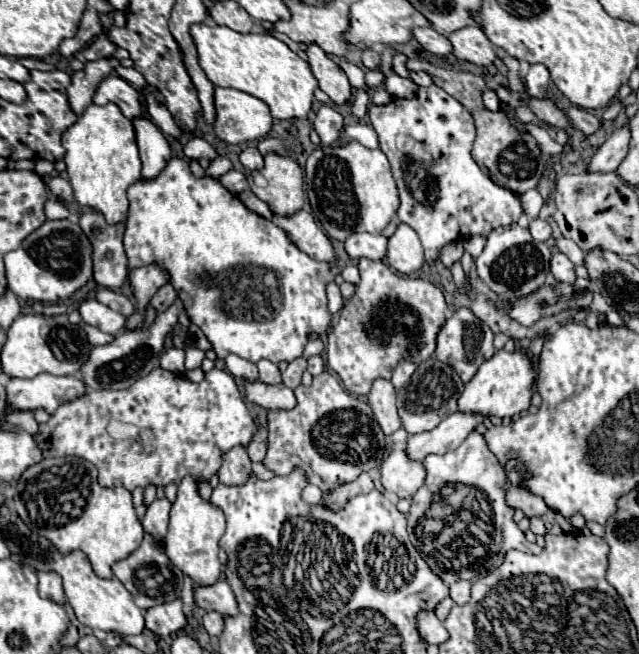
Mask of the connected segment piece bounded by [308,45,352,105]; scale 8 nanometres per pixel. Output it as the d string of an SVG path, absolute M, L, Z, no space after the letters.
M318 45L308 47L308 63L318 81L318 87L336 103L344 105L352 99L352 85L346 73L338 67L336 61L328 59Z

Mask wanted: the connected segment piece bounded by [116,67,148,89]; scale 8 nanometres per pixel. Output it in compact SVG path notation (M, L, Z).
M118 67L116 69L116 73L124 79L124 81L128 81L130 85L134 85L134 87L138 87L138 89L146 89L148 87L148 83L146 83L146 79L142 77L142 73L138 73L136 69L126 69L126 67Z

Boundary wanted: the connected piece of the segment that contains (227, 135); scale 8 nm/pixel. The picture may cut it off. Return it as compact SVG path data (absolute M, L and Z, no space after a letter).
M216 87L214 89L214 111L216 111L216 119L214 119L212 131L220 141L228 145L242 145L248 141L258 141L270 131L270 125L272 125L268 105L238 89Z

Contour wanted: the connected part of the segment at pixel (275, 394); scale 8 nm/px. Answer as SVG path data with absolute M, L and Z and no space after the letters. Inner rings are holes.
M244 381L248 401L264 409L292 409L296 405L294 391L286 385L266 385L262 381Z

